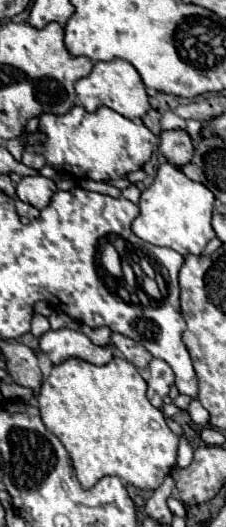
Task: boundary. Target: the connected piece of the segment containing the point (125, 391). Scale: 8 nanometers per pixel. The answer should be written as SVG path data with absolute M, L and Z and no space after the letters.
M77 358L57 364L53 366L51 376L43 380L37 402L45 426L67 448L77 480L85 490L95 486L103 476L117 476L139 490L155 490L175 466L179 436L169 430L163 412L151 406L147 400L147 382L125 358L113 358L105 366L95 366Z

